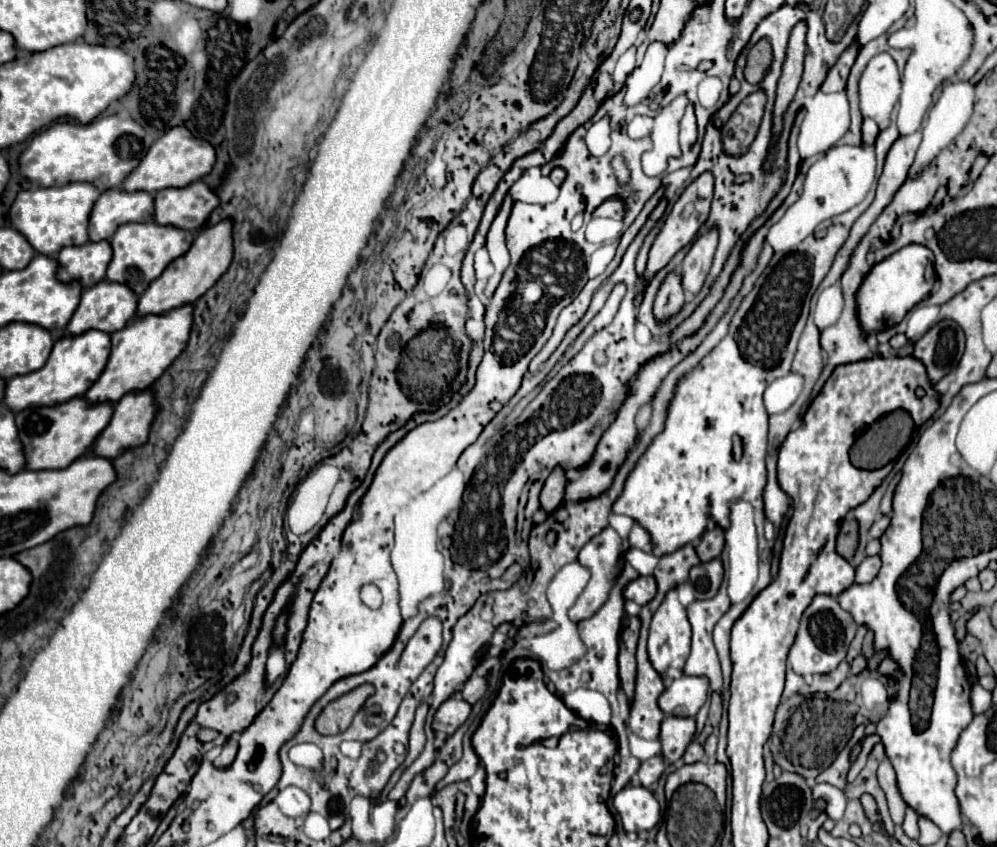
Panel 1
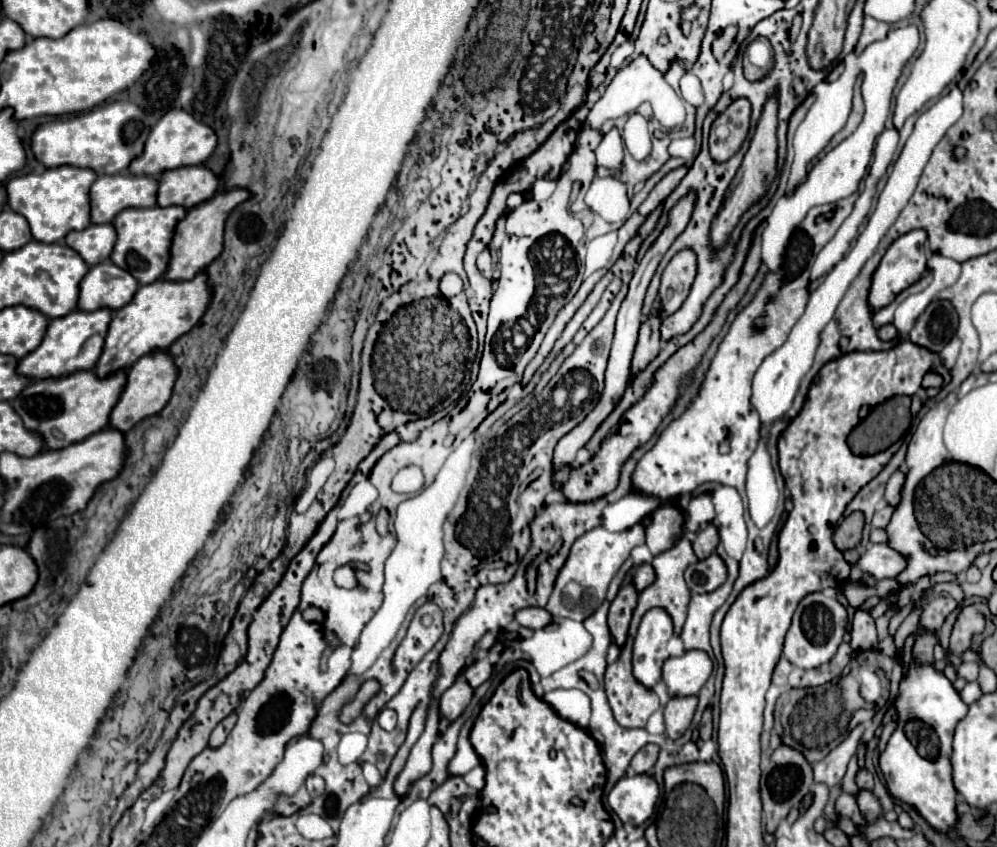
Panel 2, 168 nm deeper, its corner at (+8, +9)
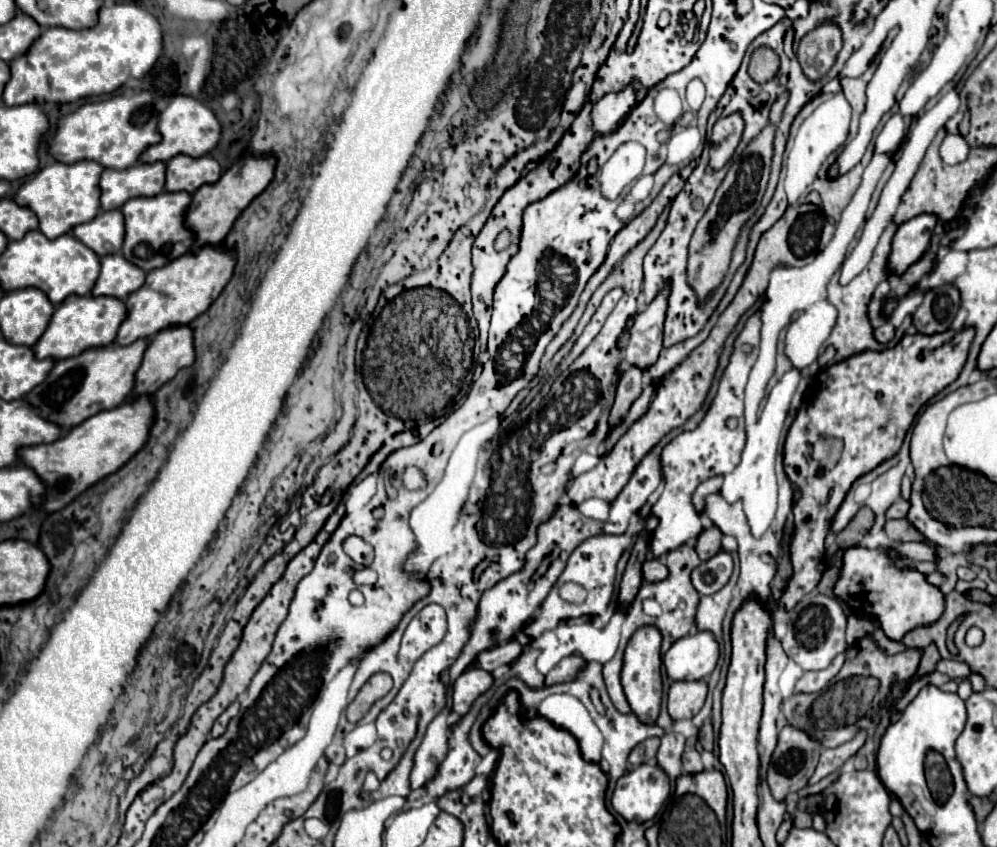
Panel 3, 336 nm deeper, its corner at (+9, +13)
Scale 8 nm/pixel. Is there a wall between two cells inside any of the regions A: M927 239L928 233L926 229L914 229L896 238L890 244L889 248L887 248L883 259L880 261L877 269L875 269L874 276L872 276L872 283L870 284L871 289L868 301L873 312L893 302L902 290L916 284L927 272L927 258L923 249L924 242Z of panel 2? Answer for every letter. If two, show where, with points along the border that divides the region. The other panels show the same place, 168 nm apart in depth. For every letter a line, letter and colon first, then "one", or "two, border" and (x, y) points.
A: one

